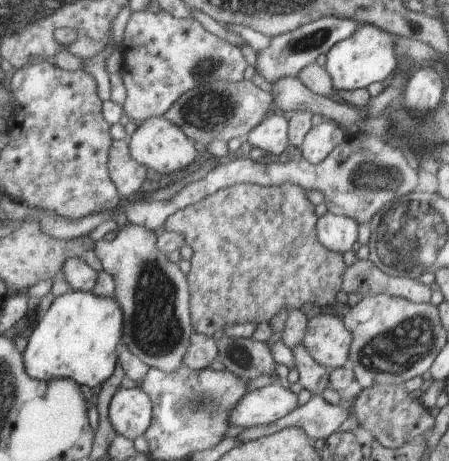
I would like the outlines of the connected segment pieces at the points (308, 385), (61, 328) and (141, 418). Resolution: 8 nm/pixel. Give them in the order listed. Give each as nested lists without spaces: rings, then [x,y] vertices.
[[[303,343],[298,344],[294,350],[294,362],[300,379],[298,384],[306,388],[312,396],[322,395],[322,392],[329,387],[329,374],[324,366],[317,364],[310,356]]]
[[[70,291],[58,296],[52,306],[40,315],[22,354],[23,369],[30,378],[48,382],[58,378],[74,380],[78,385],[100,388],[112,376],[117,364],[116,346],[123,337],[122,310],[115,298],[102,298],[93,293]]]
[[[140,384],[129,390],[119,388],[109,406],[113,430],[128,440],[136,440],[150,427],[153,406]]]

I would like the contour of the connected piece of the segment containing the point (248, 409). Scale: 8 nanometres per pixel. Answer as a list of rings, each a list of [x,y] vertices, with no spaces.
[[[276,381],[270,386],[246,392],[228,416],[230,426],[243,429],[266,425],[283,418],[298,407],[298,396]]]

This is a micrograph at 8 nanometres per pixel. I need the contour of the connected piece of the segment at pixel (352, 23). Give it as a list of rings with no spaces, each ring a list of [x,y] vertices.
[[[331,15],[307,23],[306,26],[294,31],[272,37],[270,46],[257,52],[256,71],[260,72],[260,76],[269,83],[278,82],[286,76],[297,78],[304,66],[312,64],[322,54],[327,55],[330,47],[340,42],[340,40],[350,38],[358,28],[360,28],[360,24],[356,20]]]

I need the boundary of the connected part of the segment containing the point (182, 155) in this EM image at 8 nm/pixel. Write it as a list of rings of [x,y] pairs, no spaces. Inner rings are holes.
[[[163,115],[146,118],[144,122],[138,124],[134,134],[127,140],[132,158],[139,164],[152,168],[160,174],[178,172],[178,170],[190,166],[192,162],[197,160],[198,150],[194,148],[194,143],[176,124],[169,122]]]

